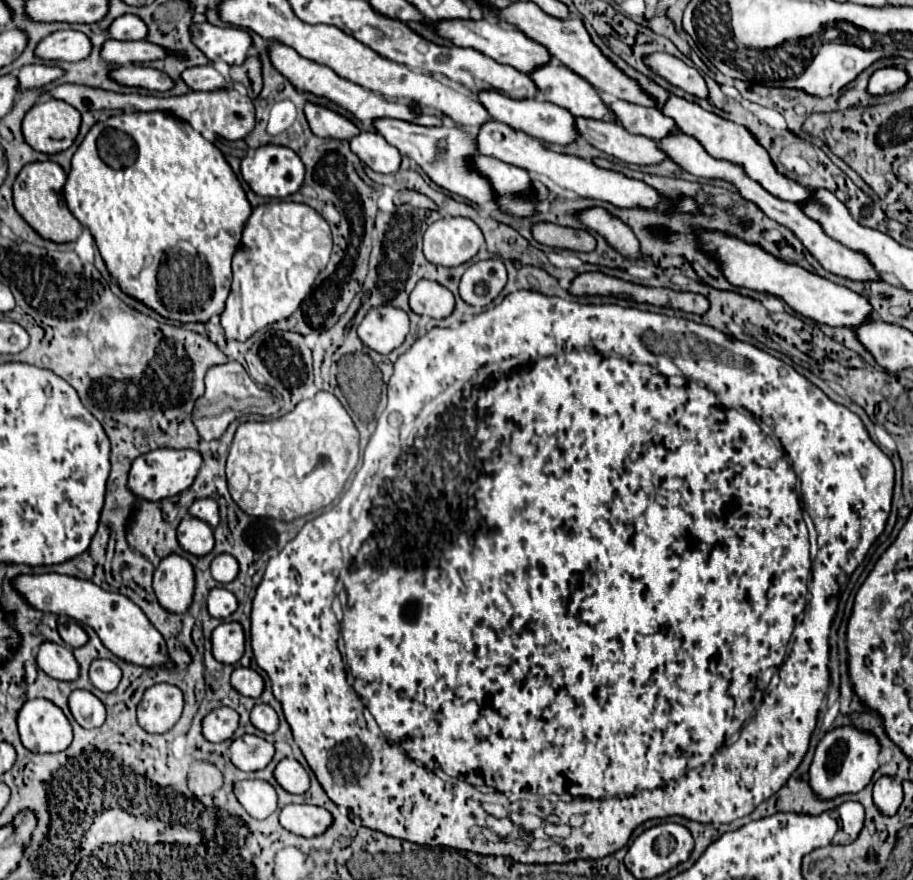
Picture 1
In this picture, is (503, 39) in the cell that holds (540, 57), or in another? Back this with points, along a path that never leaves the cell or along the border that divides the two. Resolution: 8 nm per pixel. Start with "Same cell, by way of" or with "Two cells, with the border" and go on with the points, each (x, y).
Same cell, by way of (526, 58)

